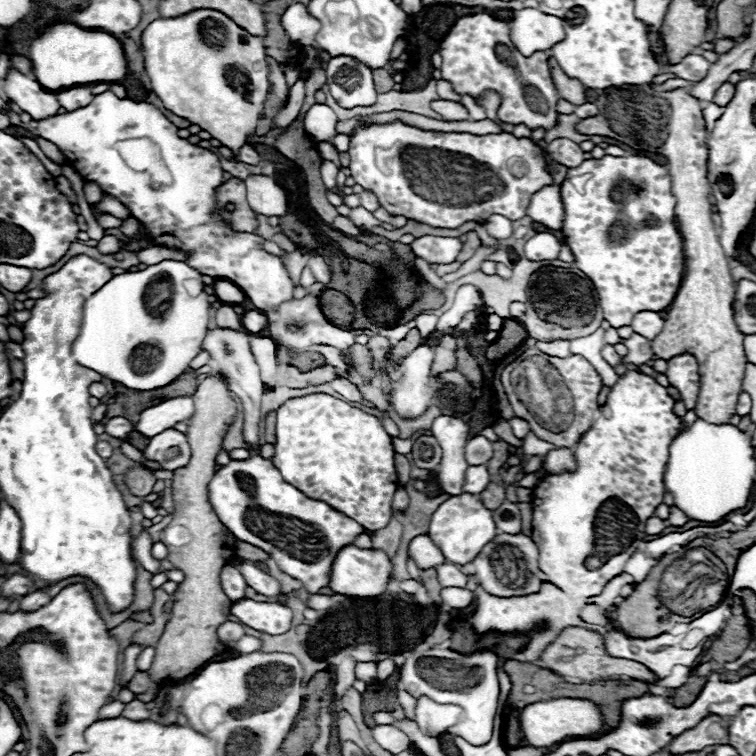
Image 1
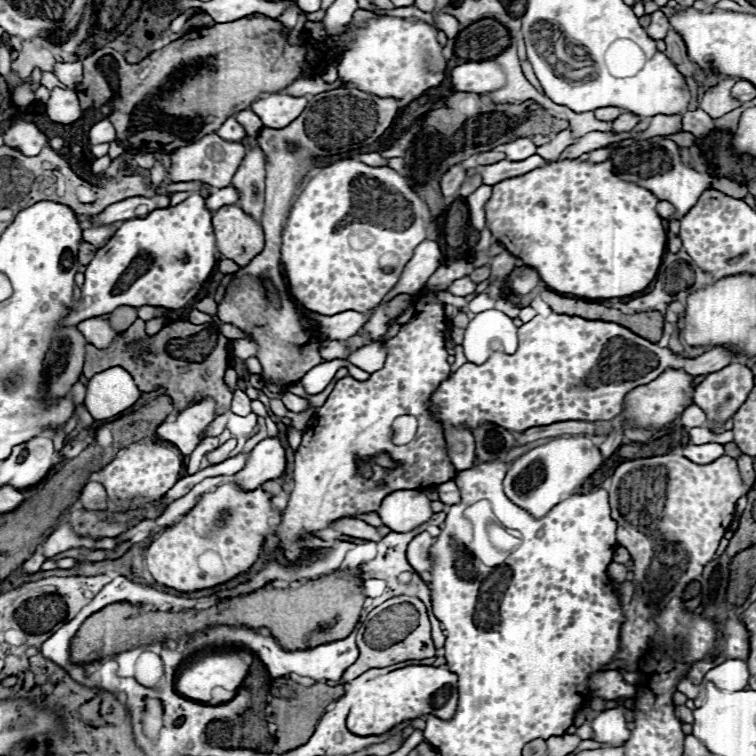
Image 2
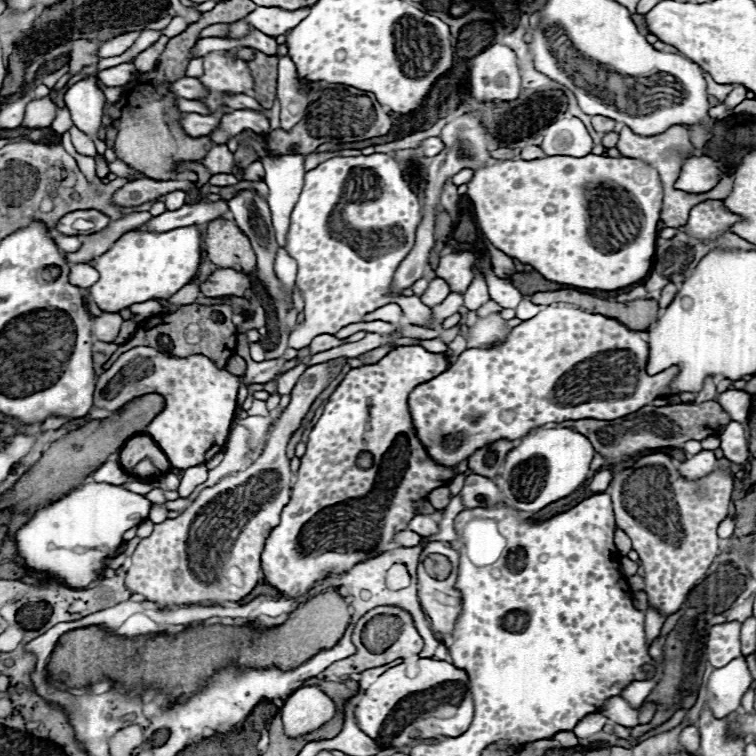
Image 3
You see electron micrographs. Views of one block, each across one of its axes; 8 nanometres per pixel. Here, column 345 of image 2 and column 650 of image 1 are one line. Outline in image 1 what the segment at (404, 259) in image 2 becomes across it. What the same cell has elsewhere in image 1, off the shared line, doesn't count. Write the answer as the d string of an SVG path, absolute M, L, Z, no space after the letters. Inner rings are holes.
M646 156L584 160L580 166L568 170L566 180L560 184L560 198L564 204L564 242L576 258L574 264L592 280L604 320L608 320L612 328L620 328L630 326L638 312L666 310L680 288L684 272L684 242L674 222L676 198L672 194L668 170Z

